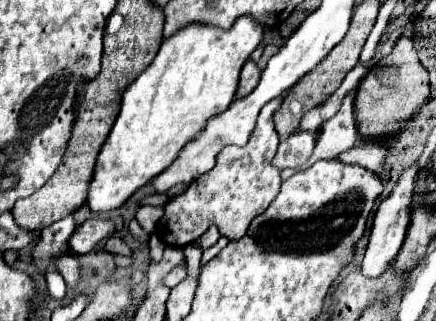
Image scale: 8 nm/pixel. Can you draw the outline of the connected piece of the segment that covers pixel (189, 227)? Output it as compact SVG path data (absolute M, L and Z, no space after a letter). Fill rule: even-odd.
M279 96L279 100L271 100L269 104L263 106L263 110L261 110L261 114L259 114L259 118L257 118L257 126L255 126L255 130L251 132L251 138L249 138L249 142L247 142L245 146L225 146L225 148L219 152L215 166L213 166L207 174L203 174L203 176L199 176L197 180L193 180L193 182L189 184L189 188L187 188L183 194L175 196L175 198L171 198L171 200L167 202L165 214L163 214L163 218L161 218L159 224L157 224L157 234L153 234L151 240L149 240L149 246L151 246L151 260L161 260L161 254L163 254L165 244L167 244L167 246L187 246L187 244L191 244L191 242L197 240L211 224L215 224L215 226L219 228L221 236L227 236L229 240L233 240L233 238L237 240L237 238L245 236L247 226L249 226L249 222L257 216L257 212L265 212L265 210L267 210L269 202L277 196L277 192L279 192L279 188L281 188L281 170L271 164L271 160L275 158L275 152L277 152L277 144L279 144L279 136L277 136L275 126L273 126L273 112L275 112L275 108L279 108L281 100L283 100L283 98Z

